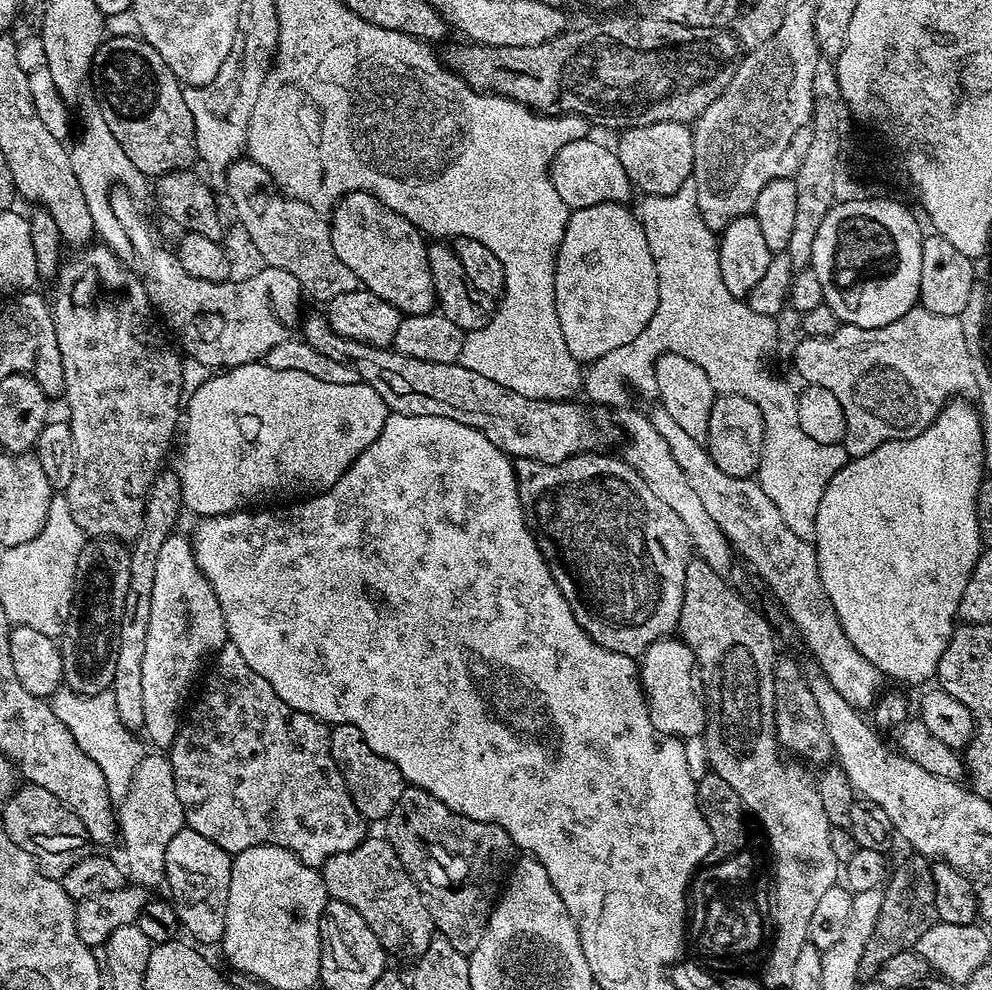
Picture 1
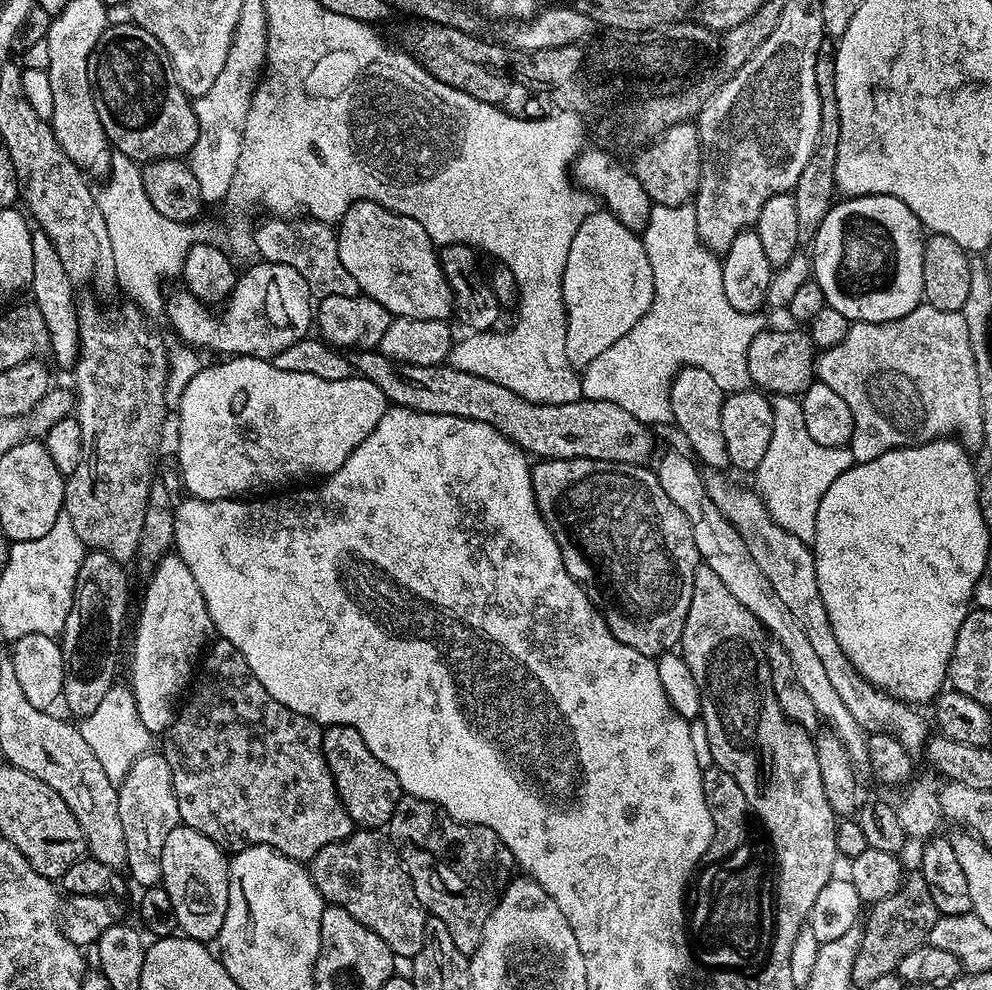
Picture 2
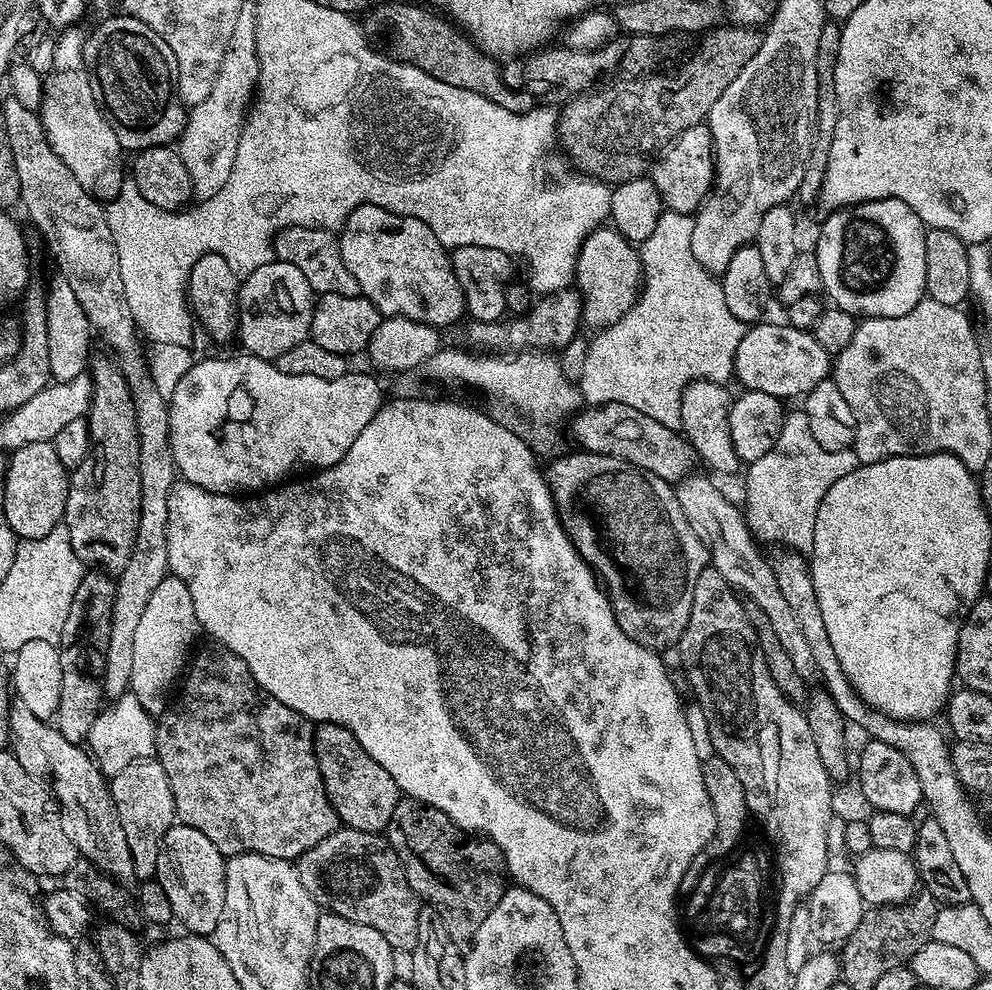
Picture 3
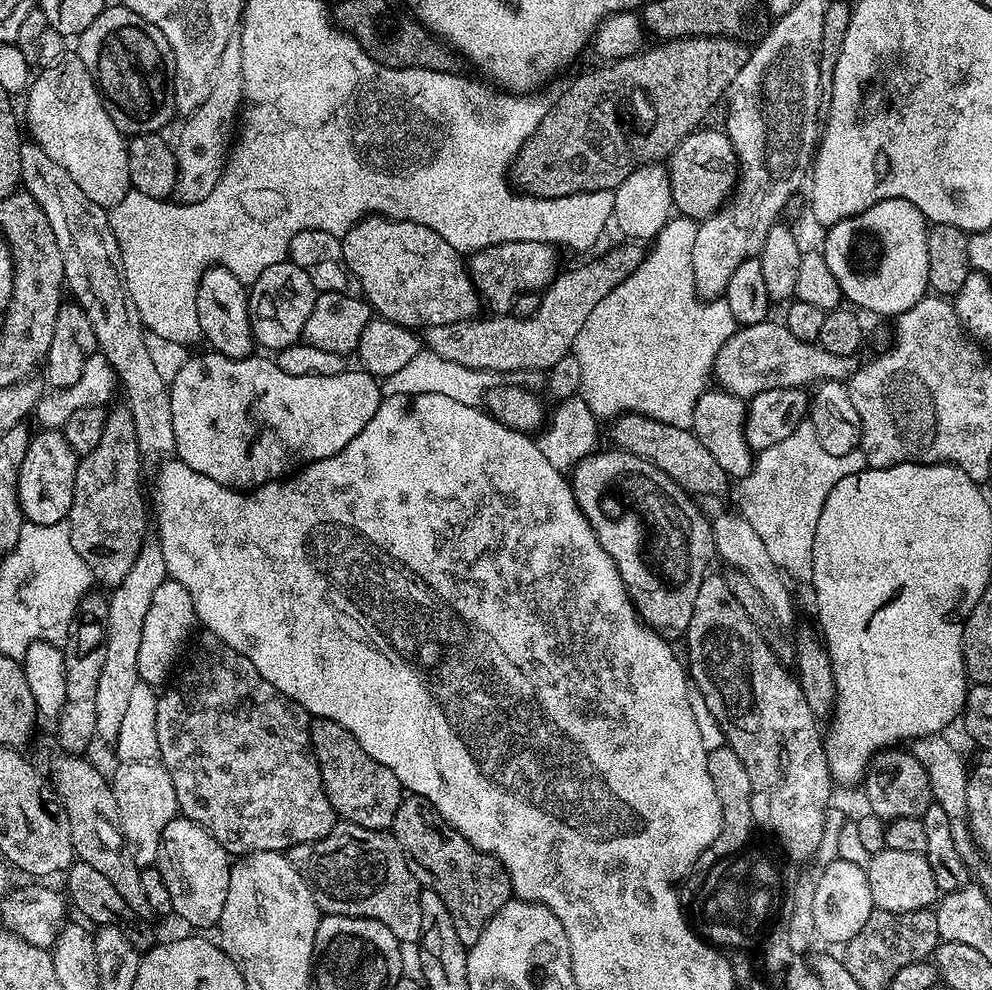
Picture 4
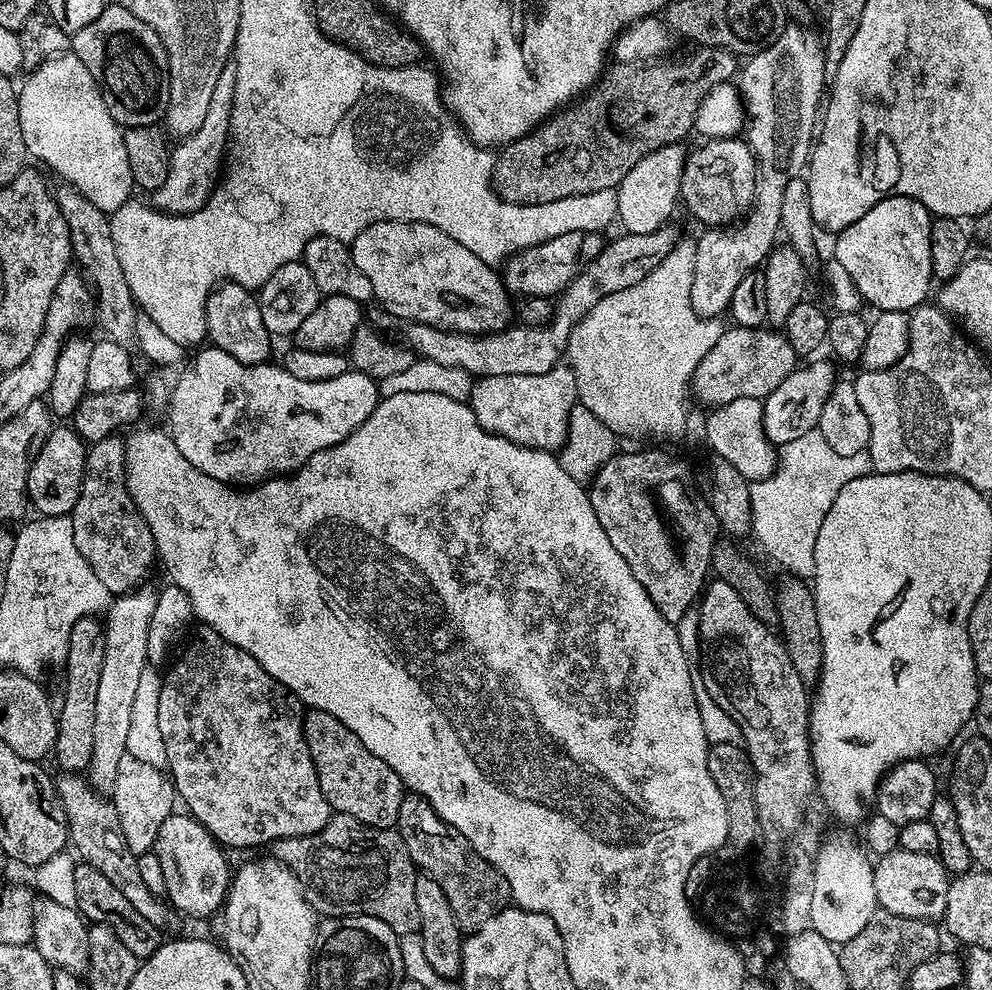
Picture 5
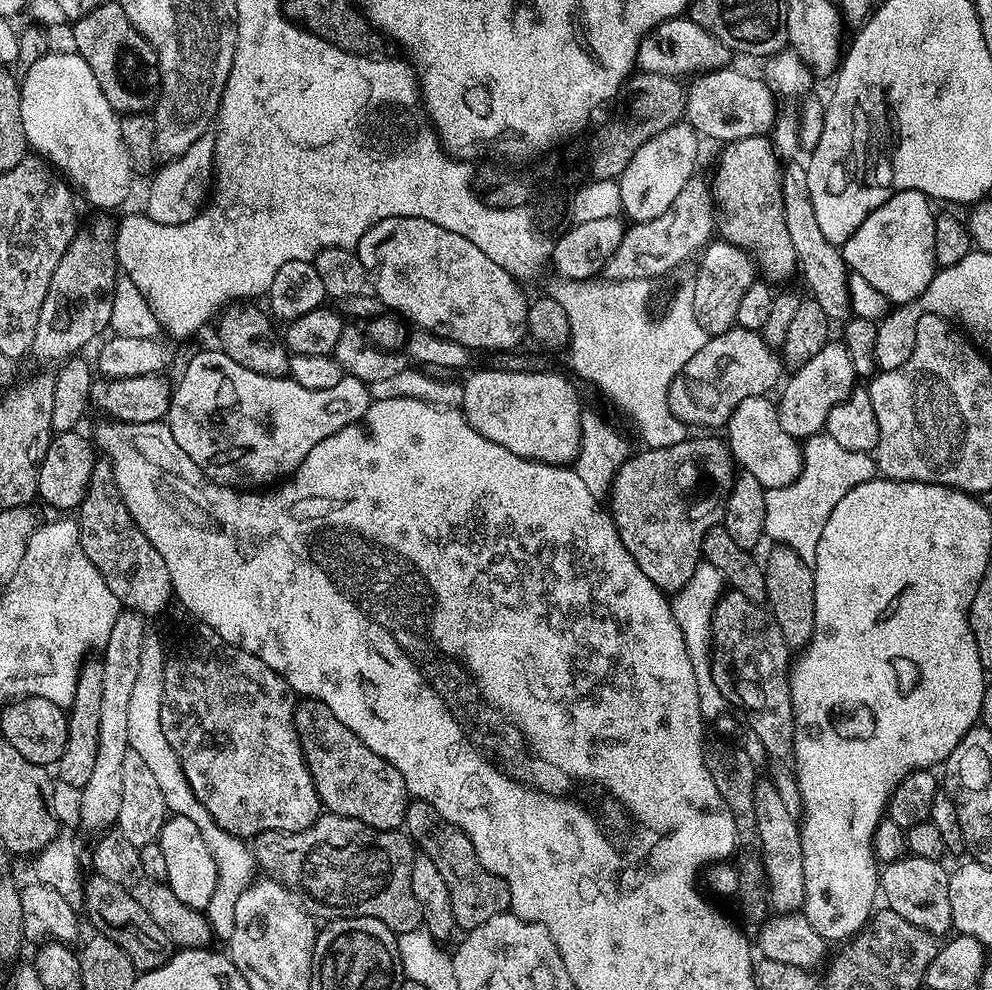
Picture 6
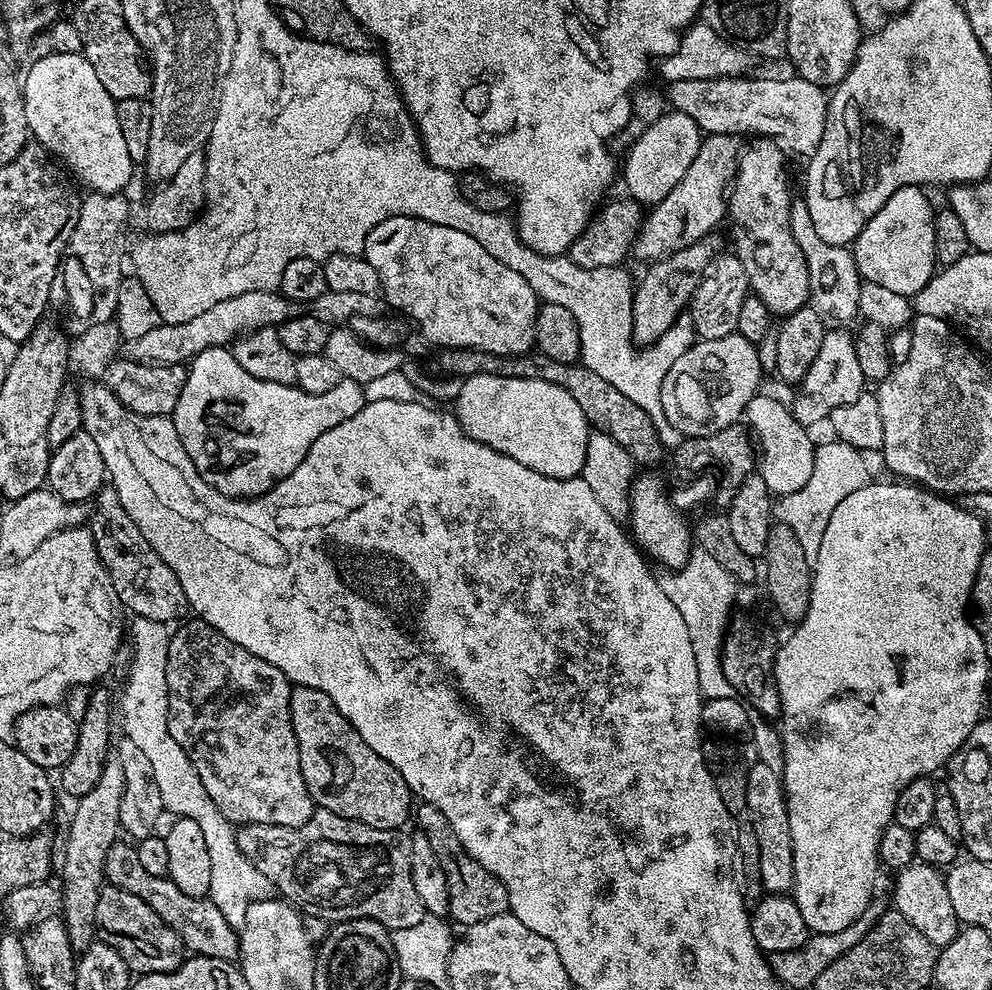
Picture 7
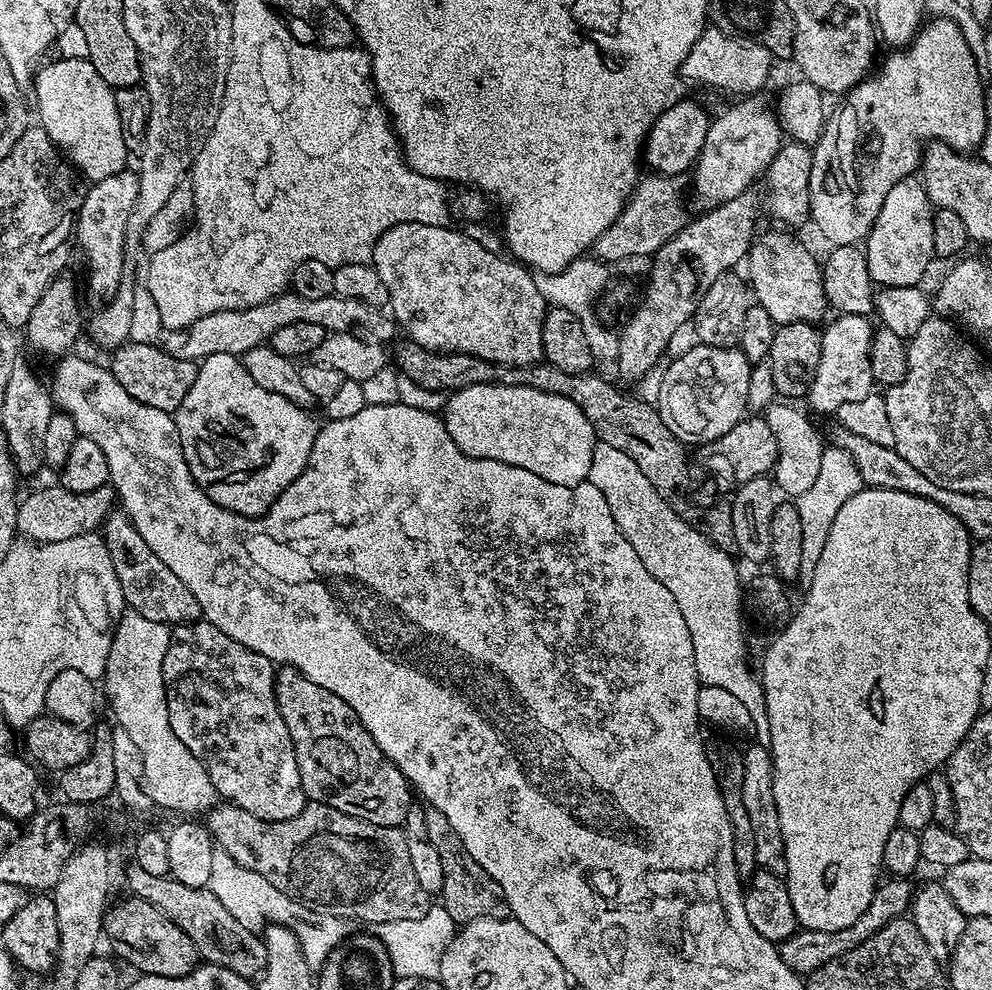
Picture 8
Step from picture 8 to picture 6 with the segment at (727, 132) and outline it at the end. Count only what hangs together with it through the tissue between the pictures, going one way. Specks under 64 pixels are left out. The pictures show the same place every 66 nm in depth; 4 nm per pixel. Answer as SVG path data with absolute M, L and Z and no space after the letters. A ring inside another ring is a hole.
M694 178L674 198L666 209L666 214L641 224L629 223L624 230L618 250L607 260L602 269L609 281L647 280L655 281L655 276L664 276L671 268L679 266L683 260L697 255L713 239L716 226L716 213L712 207L712 190Z

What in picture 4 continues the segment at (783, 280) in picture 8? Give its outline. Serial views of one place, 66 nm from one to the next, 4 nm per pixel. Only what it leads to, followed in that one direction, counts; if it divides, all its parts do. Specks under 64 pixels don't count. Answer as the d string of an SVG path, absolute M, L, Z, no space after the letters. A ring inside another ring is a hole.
M701 126L696 131L691 132L666 161L668 177L670 178L670 194L672 195L673 209L681 217L688 217L697 222L705 220L708 216L713 216L722 207L725 199L732 195L738 175L736 155L732 149L728 133L719 127L716 127L717 129L708 127Z

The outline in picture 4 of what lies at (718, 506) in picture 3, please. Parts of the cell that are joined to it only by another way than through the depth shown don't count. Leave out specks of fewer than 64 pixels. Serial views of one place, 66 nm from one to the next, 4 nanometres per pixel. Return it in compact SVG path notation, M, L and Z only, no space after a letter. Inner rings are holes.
M739 511L720 512L715 517L711 517L712 540L714 541L714 552L725 560L728 568L736 568L750 582L754 582L754 587L762 593L762 598L766 598L767 604L774 610L774 618L778 618L781 628L791 629L791 624L796 620L796 612L792 609L792 592L788 589L789 581L786 579L780 567L770 558L770 553L766 551L766 546L762 543L762 538L746 522L746 518L741 516Z

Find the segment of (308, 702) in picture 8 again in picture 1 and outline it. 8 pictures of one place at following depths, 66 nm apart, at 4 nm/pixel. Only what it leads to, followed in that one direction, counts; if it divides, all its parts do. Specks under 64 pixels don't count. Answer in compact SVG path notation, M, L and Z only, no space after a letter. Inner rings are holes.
M337 724L331 729L330 750L336 763L336 769L340 771L346 782L350 798L354 802L354 806L358 806L358 810L364 815L365 821L387 821L394 806L398 806L398 798L402 798L406 787L405 778L398 770L398 766L394 766L394 762L374 754L374 750L370 750L366 738L362 738L362 730L358 730L358 726L353 724Z

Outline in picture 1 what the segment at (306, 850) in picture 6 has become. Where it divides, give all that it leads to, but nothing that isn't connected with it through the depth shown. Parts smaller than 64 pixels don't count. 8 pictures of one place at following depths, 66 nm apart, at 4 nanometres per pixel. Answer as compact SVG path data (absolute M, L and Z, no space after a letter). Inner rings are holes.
M369 835L354 850L334 854L322 865L324 885L329 897L346 902L374 930L388 954L418 958L437 935L432 910L416 881L402 866L394 846L386 838Z

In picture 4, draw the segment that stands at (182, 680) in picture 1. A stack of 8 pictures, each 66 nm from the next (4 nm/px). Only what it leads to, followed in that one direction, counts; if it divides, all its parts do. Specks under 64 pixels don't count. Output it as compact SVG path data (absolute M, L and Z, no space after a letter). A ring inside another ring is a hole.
M171 578L164 580L150 602L150 611L146 614L146 623L142 626L142 642L138 645L138 674L143 683L160 686L169 679L168 671L171 670L180 647L189 643L188 635L195 628L198 628L196 611L186 586Z

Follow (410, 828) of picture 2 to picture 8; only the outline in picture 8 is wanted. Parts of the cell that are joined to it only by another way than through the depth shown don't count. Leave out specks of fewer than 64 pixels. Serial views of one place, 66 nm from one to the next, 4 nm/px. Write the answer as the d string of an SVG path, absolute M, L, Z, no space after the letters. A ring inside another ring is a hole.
M431 806L424 808L424 825L428 840L434 842L434 850L438 850L438 858L442 858L442 890L438 893L442 906L450 914L450 918L455 920L457 925L463 926L470 920L478 918L498 918L505 919L509 915L508 903L502 894L502 886L470 858L470 854L462 846L462 838L454 834L454 826L442 814L442 810Z

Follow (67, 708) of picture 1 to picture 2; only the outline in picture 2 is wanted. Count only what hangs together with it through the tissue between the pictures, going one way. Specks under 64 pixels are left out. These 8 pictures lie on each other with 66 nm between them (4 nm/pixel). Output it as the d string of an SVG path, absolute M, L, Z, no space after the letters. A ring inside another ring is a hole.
M124 686L124 689L113 690L102 698L98 708L89 716L83 717L78 724L82 738L94 750L98 762L102 762L102 770L111 780L122 781L130 770L130 766L153 747L154 734L142 726L142 718L138 718L138 710L134 702L134 694L131 687Z

